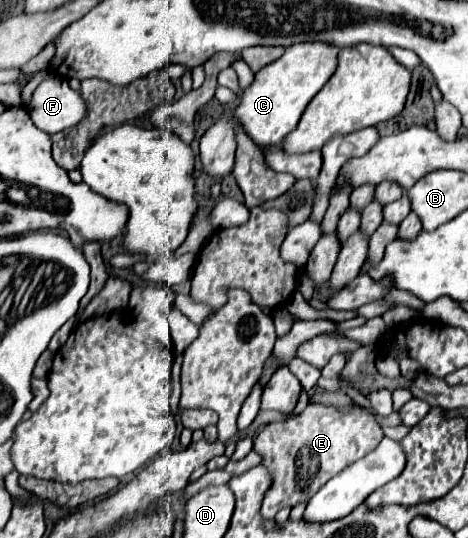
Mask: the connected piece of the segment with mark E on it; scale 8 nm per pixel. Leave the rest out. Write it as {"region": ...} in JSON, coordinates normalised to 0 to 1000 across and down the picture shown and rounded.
{"region":[[[658,753],[641,775],[573,786],[543,812],[543,838],[560,849],[560,864],[581,887],[568,928],[556,939],[560,965],[581,968],[598,946],[654,935],[697,894],[786,838],[799,838],[812,820],[816,794],[780,764],[731,768],[697,753]]]}

